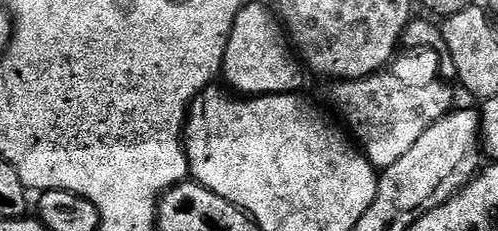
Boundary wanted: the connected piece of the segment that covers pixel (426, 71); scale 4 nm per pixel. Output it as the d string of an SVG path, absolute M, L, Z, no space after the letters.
M413 51L405 56L409 57L398 56L381 72L372 73L370 77L339 81L332 86L334 107L345 116L350 129L348 132L356 138L365 156L378 171L403 159L403 155L415 147L419 135L423 135L427 127L434 125L455 105L452 91L441 78L439 59L434 53Z

